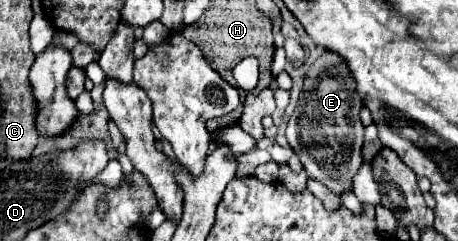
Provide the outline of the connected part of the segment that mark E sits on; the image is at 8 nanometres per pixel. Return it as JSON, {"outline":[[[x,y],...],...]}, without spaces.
{"outline":[[[323,53],[307,71],[303,97],[299,97],[297,109],[287,125],[287,141],[299,155],[309,177],[319,179],[333,193],[351,189],[361,203],[377,205],[381,201],[379,187],[371,177],[371,167],[365,163],[361,167],[361,147],[363,147],[363,123],[359,121],[361,97],[355,91],[353,75],[349,73],[345,61],[335,53]]]}

